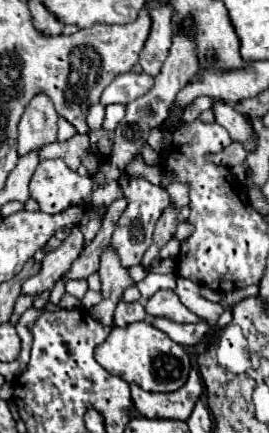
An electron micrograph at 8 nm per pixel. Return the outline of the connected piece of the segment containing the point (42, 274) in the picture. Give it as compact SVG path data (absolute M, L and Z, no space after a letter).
M74 227L70 231L70 235L62 241L62 245L42 259L40 271L22 283L20 293L22 295L36 295L46 289L54 289L54 283L68 271L70 263L80 255L82 243L84 243L84 237L82 237L80 229Z

